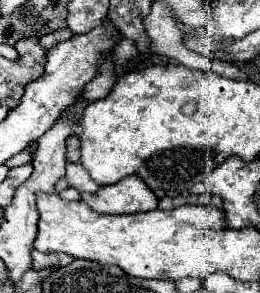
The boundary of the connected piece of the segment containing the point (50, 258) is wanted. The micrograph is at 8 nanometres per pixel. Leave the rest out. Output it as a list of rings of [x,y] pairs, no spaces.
[[[33,251],[33,269],[45,269],[45,267],[61,267],[65,263],[71,263],[73,257],[65,253],[39,253]]]

